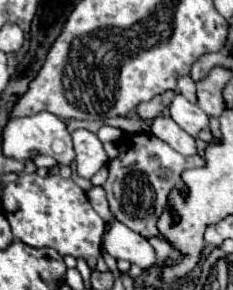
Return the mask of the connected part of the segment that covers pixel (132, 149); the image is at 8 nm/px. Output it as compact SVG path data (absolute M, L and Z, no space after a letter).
M141 133L131 137L131 145L123 149L119 157L111 161L111 167L109 167L107 189L113 191L113 195L109 195L113 215L123 225L137 231L143 237L153 237L153 235L161 237L157 231L157 219L167 205L169 191L181 183L181 173L185 169L201 167L201 165L203 165L203 157L179 155L175 149L171 149L155 135L149 137Z

